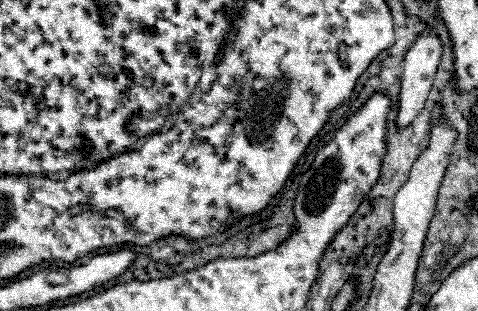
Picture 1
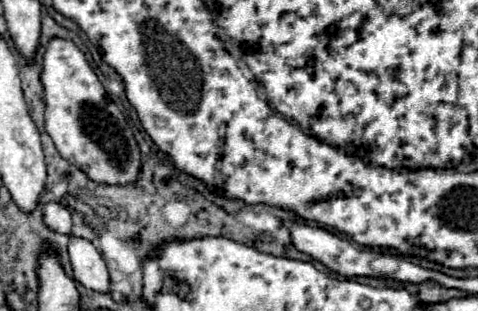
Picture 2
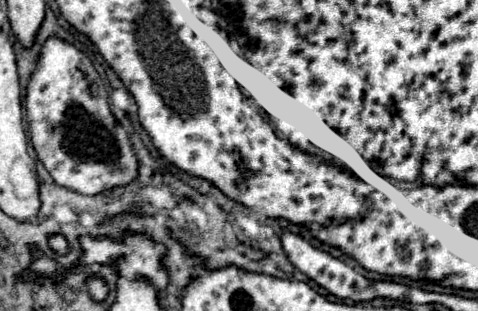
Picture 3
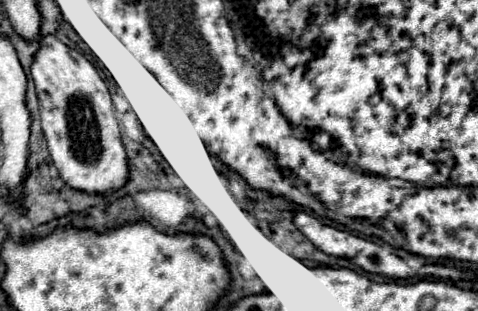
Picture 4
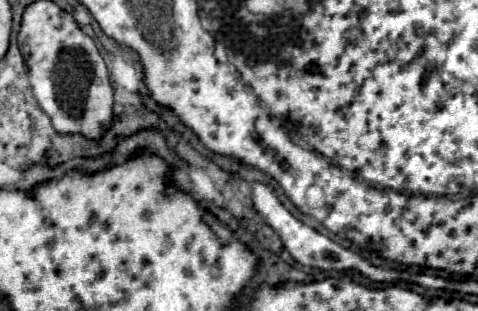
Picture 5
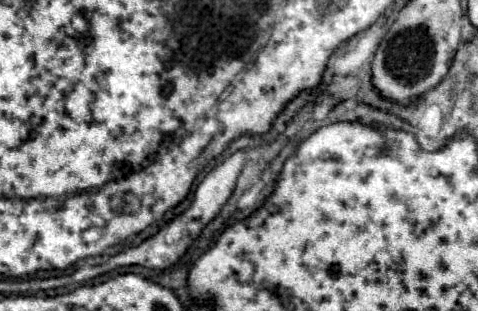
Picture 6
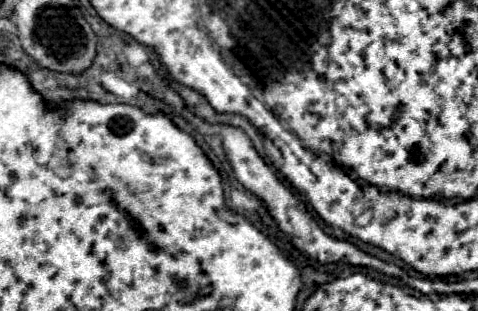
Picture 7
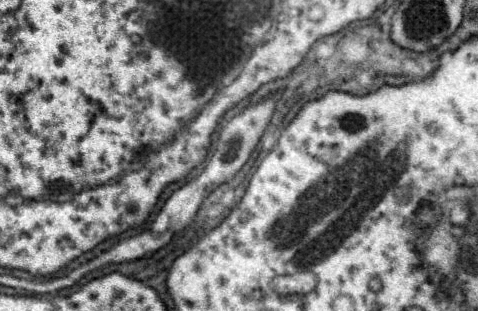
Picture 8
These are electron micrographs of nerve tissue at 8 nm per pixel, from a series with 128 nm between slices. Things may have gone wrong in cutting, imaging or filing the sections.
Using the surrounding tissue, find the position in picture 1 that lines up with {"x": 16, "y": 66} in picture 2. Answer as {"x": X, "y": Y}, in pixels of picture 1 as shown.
{"x": 430, "y": 97}

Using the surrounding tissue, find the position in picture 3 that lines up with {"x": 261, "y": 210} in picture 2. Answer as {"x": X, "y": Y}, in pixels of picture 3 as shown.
{"x": 269, "y": 231}

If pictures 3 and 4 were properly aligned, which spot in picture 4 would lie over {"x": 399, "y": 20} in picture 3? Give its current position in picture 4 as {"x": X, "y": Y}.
{"x": 412, "y": 25}

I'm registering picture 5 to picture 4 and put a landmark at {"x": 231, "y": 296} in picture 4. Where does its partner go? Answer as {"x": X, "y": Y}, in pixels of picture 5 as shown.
{"x": 224, "y": 278}

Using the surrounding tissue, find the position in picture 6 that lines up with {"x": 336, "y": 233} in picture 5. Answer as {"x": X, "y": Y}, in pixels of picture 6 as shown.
{"x": 141, "y": 233}

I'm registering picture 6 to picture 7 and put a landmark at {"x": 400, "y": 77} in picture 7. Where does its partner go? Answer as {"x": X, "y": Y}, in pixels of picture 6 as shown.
{"x": 77, "y": 77}

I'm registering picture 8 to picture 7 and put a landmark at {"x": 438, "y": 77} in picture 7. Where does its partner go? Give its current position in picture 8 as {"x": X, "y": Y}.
{"x": 39, "y": 77}

